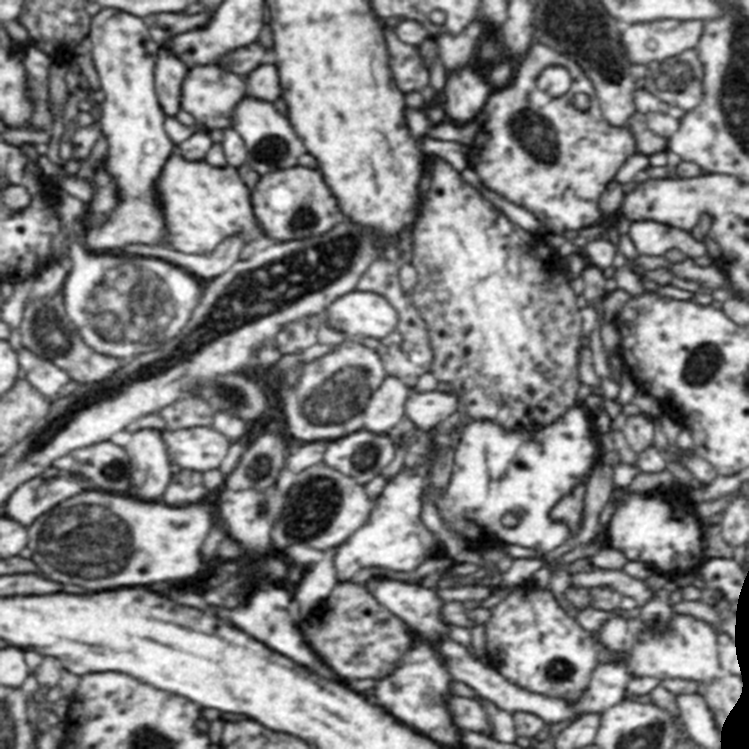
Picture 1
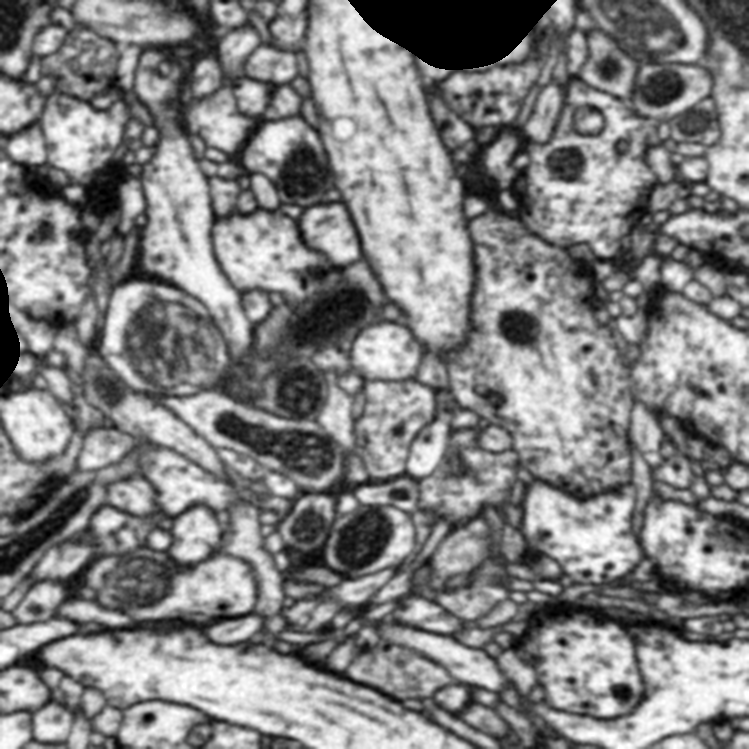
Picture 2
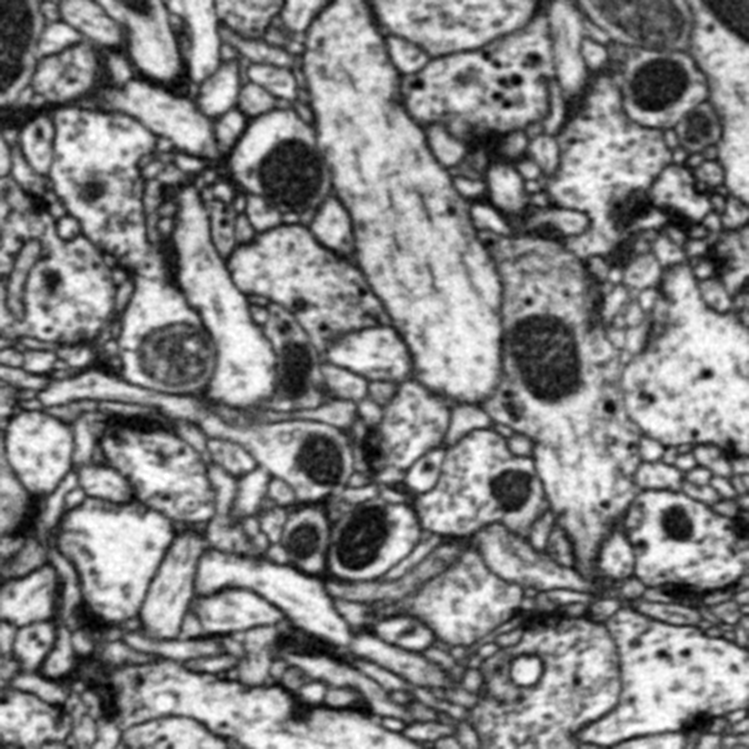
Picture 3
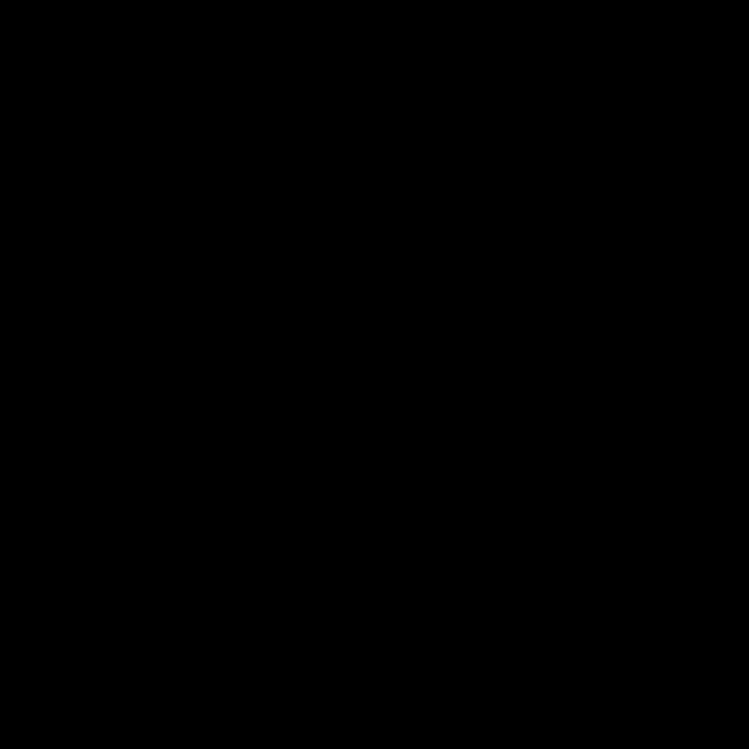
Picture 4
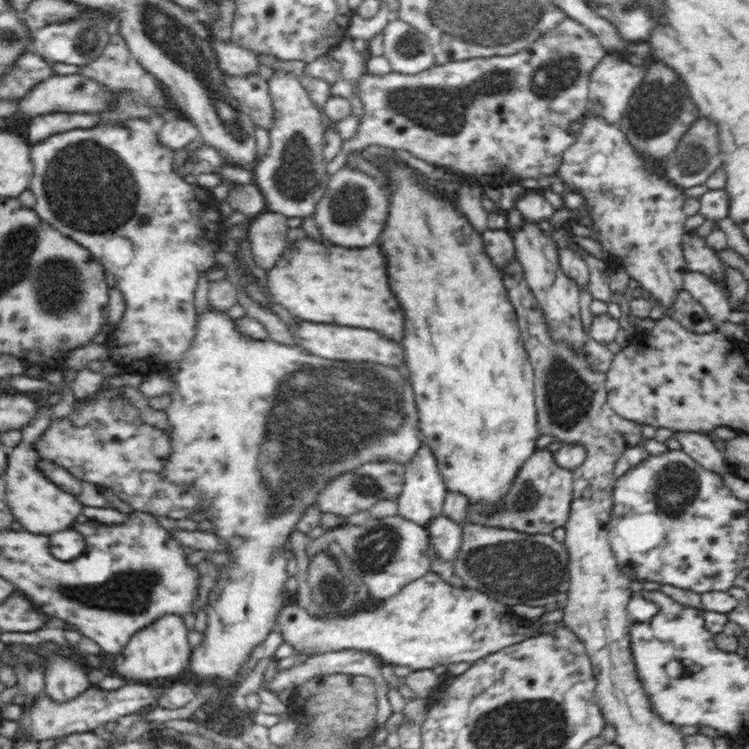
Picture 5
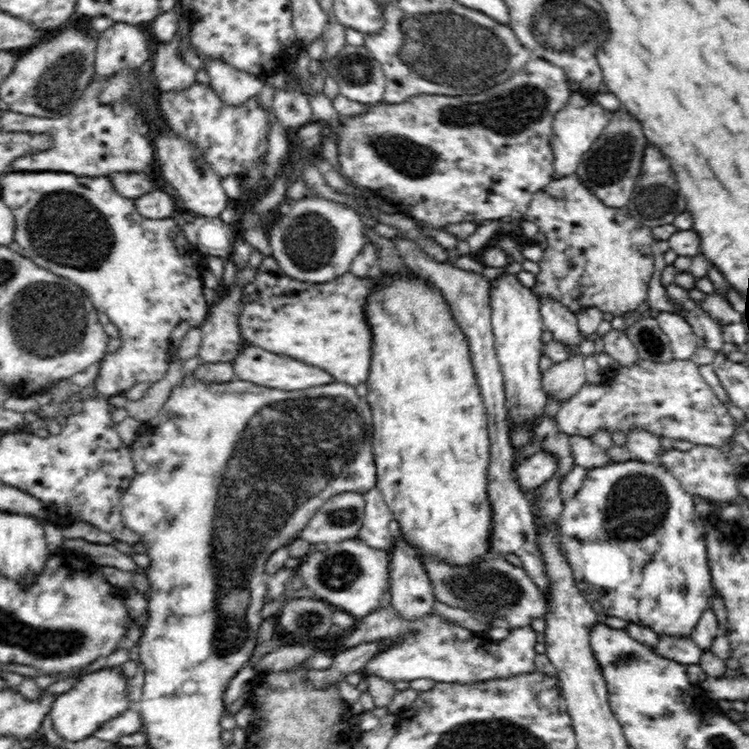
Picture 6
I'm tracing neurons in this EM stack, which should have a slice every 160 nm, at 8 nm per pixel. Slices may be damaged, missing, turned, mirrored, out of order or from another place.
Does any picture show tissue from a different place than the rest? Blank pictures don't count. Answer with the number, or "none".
none

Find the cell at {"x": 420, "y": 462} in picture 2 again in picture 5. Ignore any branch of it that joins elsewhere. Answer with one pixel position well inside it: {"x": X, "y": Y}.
{"x": 446, "y": 536}

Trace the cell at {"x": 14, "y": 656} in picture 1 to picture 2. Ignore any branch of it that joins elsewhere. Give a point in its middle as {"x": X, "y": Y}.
{"x": 51, "y": 723}

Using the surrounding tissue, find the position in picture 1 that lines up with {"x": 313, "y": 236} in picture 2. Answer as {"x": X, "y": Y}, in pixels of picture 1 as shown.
{"x": 280, "y": 206}

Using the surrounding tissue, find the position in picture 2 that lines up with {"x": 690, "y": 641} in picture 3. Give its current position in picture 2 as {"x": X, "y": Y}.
{"x": 706, "y": 650}

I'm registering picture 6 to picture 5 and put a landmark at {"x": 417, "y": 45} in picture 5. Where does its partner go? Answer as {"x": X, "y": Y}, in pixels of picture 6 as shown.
{"x": 369, "y": 69}

